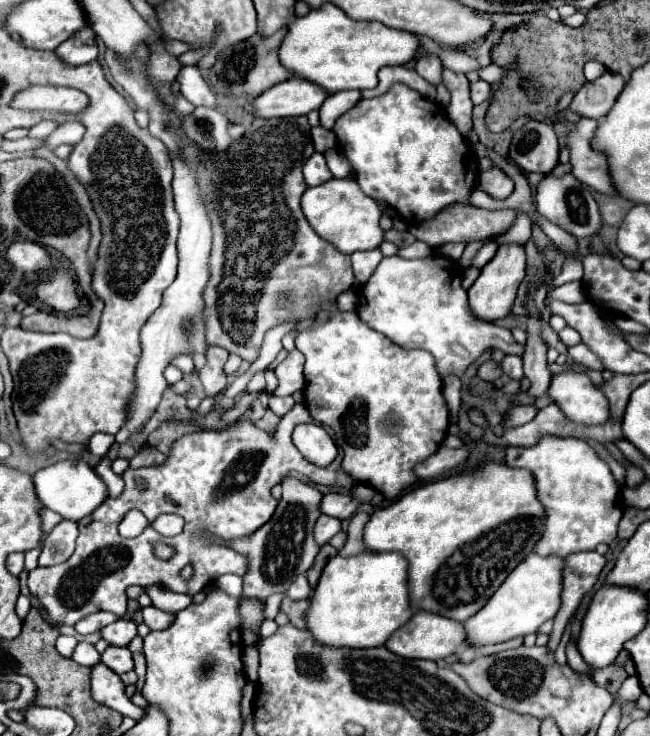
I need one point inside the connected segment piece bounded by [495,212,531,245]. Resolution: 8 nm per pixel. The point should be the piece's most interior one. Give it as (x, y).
(521, 231)

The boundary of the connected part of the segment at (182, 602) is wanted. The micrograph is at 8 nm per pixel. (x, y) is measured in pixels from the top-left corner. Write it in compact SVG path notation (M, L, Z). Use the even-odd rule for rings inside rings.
M147 586L145 592L151 596L153 600L153 606L161 608L161 610L167 610L167 612L173 612L177 614L179 610L187 608L191 604L191 596L187 594L177 594L177 592L171 592L167 590L165 586Z

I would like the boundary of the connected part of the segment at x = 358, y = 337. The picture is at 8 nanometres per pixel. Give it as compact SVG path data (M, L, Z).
M321 302L321 310L327 312L327 322L307 328L295 338L295 348L305 356L303 404L317 422L335 430L337 446L343 450L343 470L395 500L417 482L413 466L431 456L447 436L449 408L443 398L443 380L425 350L405 350L391 344L383 334L363 324L357 312L341 312L335 302Z

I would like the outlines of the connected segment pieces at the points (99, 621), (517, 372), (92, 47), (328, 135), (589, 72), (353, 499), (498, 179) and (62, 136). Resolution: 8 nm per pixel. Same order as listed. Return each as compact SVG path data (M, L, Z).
M95 612L95 614L89 614L83 620L79 620L75 624L75 630L79 634L93 634L97 630L103 630L103 626L109 626L115 620L117 620L117 616L111 612Z
M505 356L503 362L501 362L501 368L503 368L503 372L509 378L515 378L515 380L521 380L523 378L523 362L521 362L521 356Z
M91 28L77 32L57 48L57 54L61 56L61 60L72 66L80 66L95 60L99 54L95 32Z
M315 126L311 130L311 136L313 136L313 144L315 144L315 152L327 152L331 148L337 146L337 138L331 130L325 130L323 126Z
M587 62L587 64L585 64L585 78L587 78L587 80L597 80L597 78L603 76L605 72L607 72L605 66L599 64L599 62Z
M327 494L327 496L323 496L321 510L323 510L323 514L345 520L345 518L351 518L361 504L363 502L355 494Z
M489 168L489 170L483 170L479 174L479 182L477 182L477 188L485 190L489 196L493 198L507 198L511 192L513 192L513 180L499 168Z
M65 122L71 126L59 126L49 138L47 138L47 146L51 150L55 150L59 144L77 144L83 134L85 134L85 126L81 122Z

